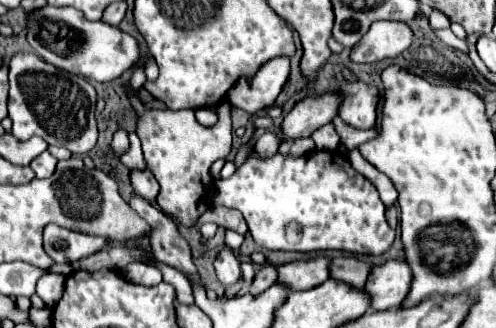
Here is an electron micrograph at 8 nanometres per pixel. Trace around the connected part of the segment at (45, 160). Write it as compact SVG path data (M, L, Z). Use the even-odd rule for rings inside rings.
M44 151L42 155L38 155L38 157L30 163L30 167L36 171L36 177L48 177L48 175L52 175L52 171L56 169L56 163L58 163L58 159L52 157L48 151Z

